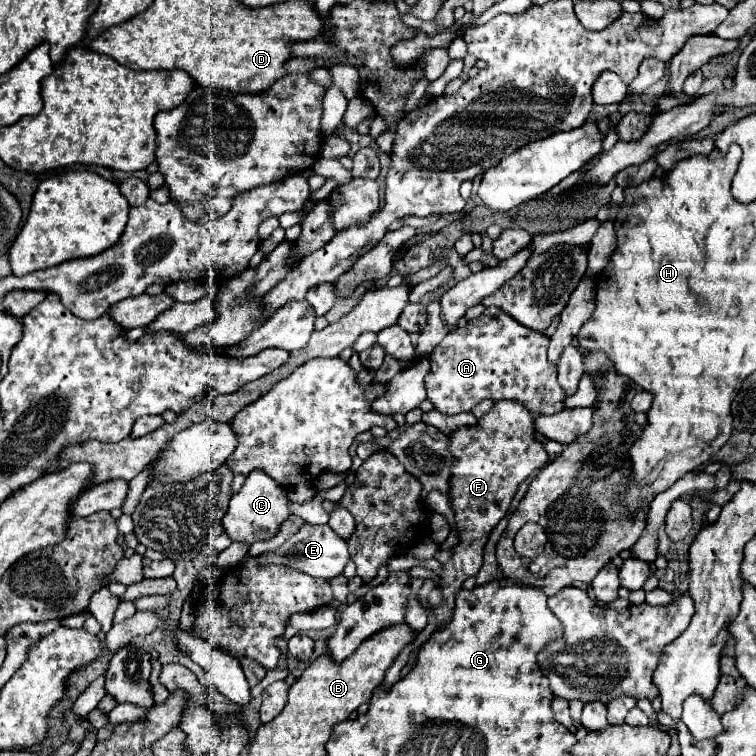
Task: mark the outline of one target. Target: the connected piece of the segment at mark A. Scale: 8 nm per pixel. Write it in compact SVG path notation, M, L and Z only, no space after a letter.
M485 308L479 318L467 322L467 328L451 330L431 352L431 370L425 376L427 400L443 414L469 412L485 398L517 400L531 414L561 412L565 392L557 382L557 370L547 360L547 344L543 334L525 328L507 312Z

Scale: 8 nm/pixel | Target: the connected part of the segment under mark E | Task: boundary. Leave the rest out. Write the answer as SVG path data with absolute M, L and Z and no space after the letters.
M303 524L297 534L287 538L279 548L275 548L271 552L263 552L261 556L257 556L257 560L263 566L267 566L267 564L287 564L287 566L291 566L299 572L305 572L313 578L331 580L331 578L343 574L343 568L349 562L349 552L347 552L347 542L343 538L339 538L327 524L325 526Z

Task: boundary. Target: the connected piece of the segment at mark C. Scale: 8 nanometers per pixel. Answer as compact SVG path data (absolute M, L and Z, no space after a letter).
M253 470L251 476L247 476L243 488L231 498L229 502L229 510L223 516L221 524L225 534L233 540L233 542L243 542L247 546L251 546L257 540L269 540L273 538L281 524L291 516L289 510L289 498L287 498L287 490L279 484L275 484L275 480L267 478L265 472Z

